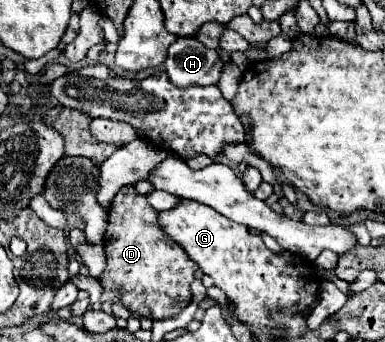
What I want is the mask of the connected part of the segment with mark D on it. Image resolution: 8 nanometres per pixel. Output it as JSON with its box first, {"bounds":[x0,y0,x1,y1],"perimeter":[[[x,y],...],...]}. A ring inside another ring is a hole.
{"bounds":[101,185,197,319],"perimeter":[[[133,185],[123,187],[117,197],[113,199],[113,205],[109,209],[109,217],[107,217],[107,229],[103,235],[103,245],[105,245],[105,253],[107,253],[107,267],[101,279],[103,285],[103,295],[101,301],[109,301],[109,303],[123,303],[129,311],[139,313],[143,317],[149,319],[167,319],[167,317],[175,317],[179,315],[189,303],[191,303],[191,281],[195,279],[193,273],[197,271],[197,263],[193,263],[181,245],[177,245],[169,235],[165,235],[161,231],[159,219],[157,219],[159,211],[155,211],[149,201],[145,199],[145,195],[139,195],[135,191]]]}

